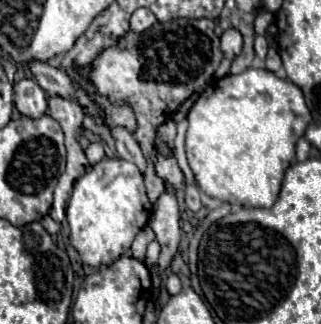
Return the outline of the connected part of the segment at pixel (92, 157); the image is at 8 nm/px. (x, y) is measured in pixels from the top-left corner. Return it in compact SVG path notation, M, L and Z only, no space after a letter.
M96 141L88 143L86 149L84 149L84 153L86 153L86 159L88 159L90 165L94 165L94 163L98 163L98 161L104 159L104 147L102 147L102 143L96 143Z

